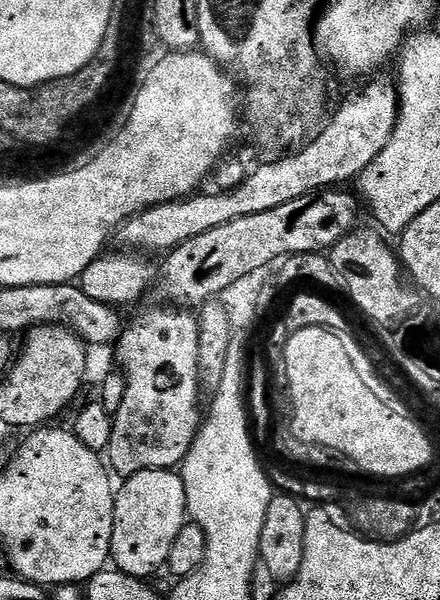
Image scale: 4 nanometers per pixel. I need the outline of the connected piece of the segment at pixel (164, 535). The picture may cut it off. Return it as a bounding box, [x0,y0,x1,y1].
[111,468,189,577]

